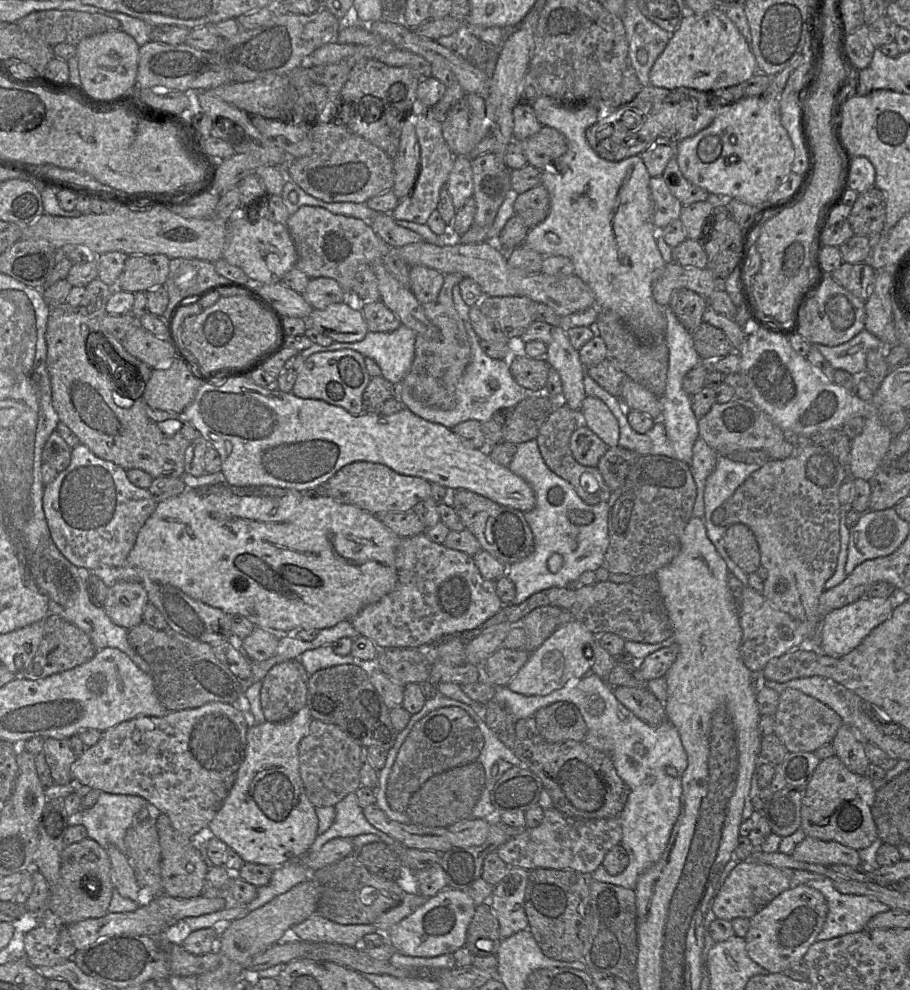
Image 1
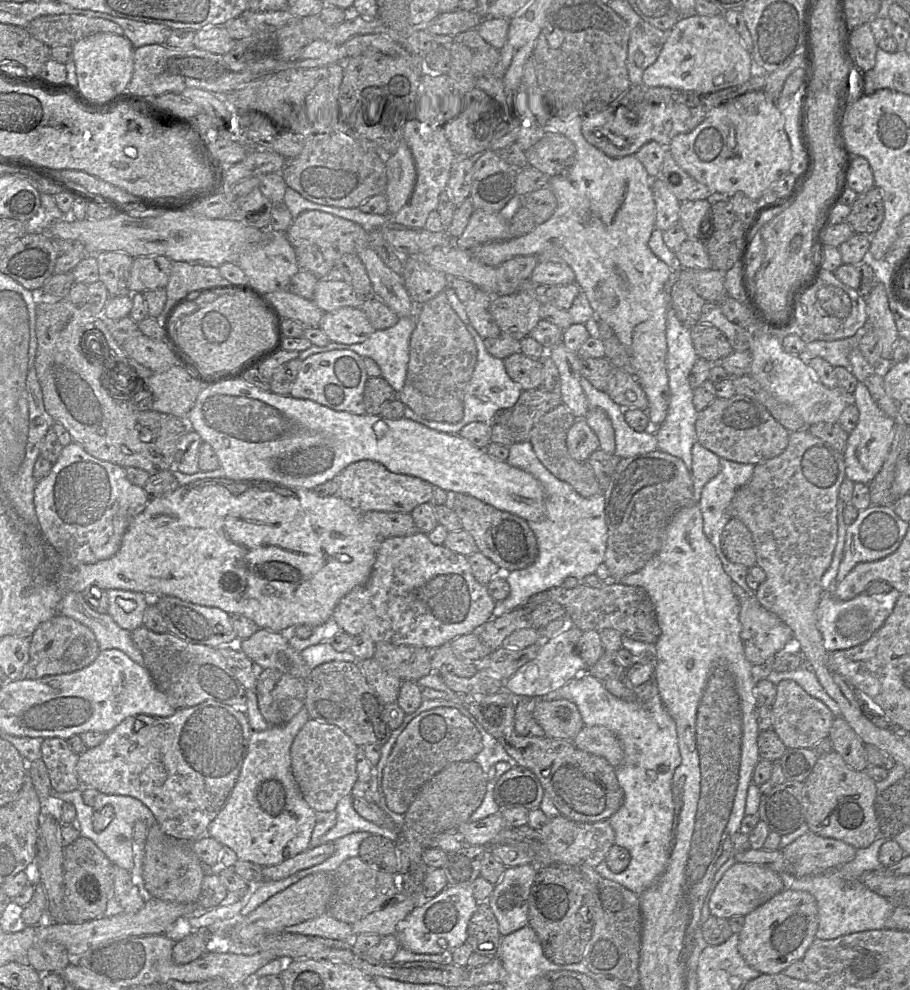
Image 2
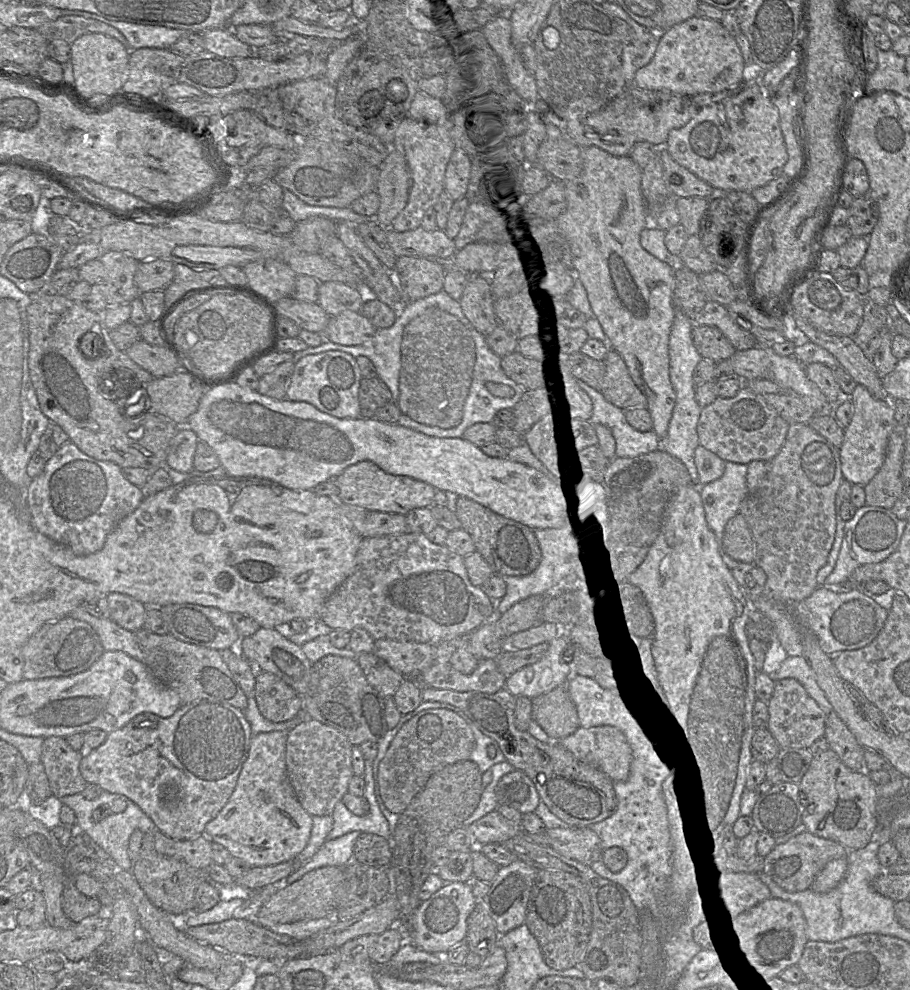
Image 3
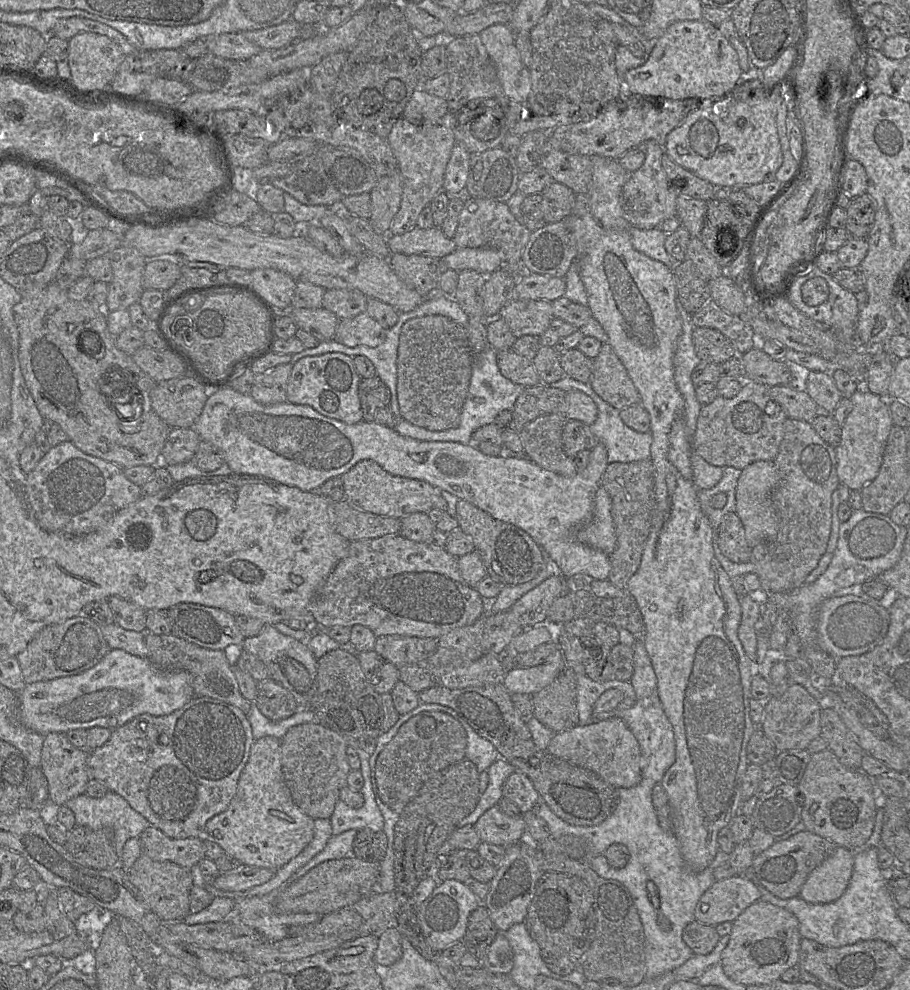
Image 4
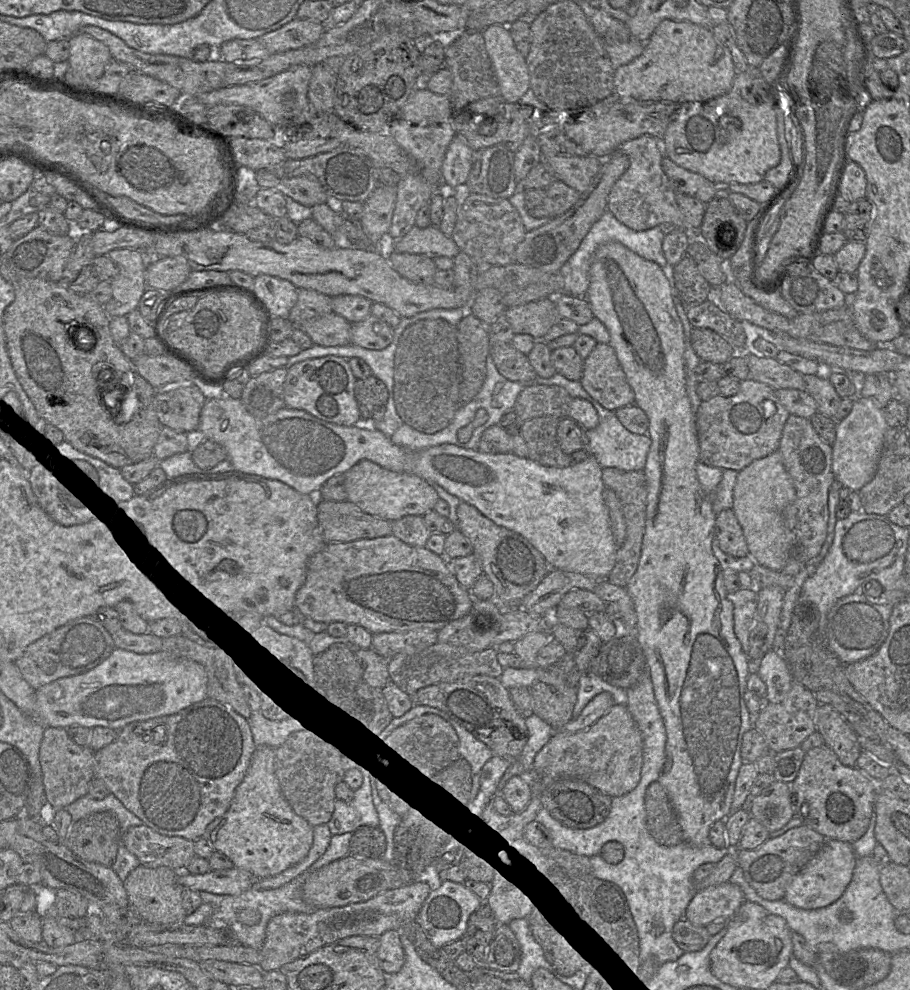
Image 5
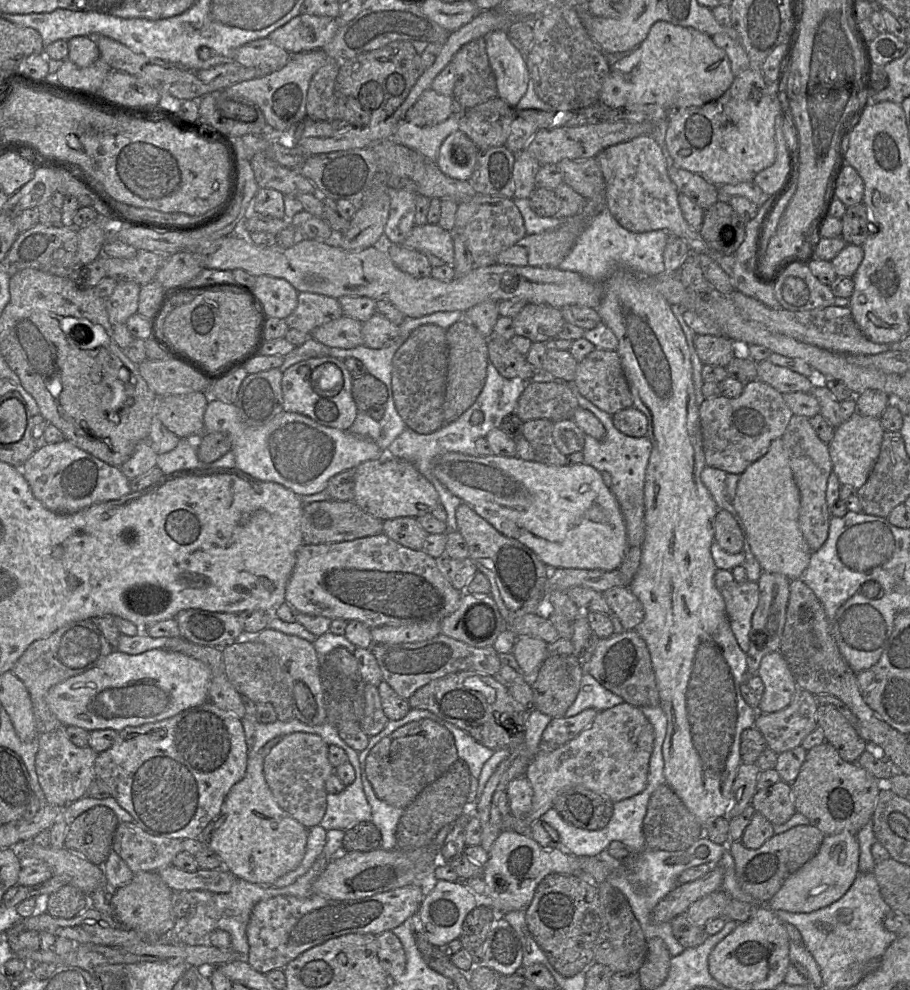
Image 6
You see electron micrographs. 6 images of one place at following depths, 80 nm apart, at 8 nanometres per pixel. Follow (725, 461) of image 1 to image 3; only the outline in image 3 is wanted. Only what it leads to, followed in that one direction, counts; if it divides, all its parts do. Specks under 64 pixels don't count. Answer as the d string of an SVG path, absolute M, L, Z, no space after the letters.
M725 462L723 475L699 490L707 525L717 539L717 550L728 520L739 513L741 501L748 495L747 465Z

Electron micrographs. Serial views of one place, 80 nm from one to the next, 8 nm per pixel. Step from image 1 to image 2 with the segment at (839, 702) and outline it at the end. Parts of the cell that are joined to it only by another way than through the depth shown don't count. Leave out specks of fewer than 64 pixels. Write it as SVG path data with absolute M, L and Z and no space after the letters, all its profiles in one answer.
M808 666L786 672L771 671L771 673L767 675L765 679L770 681L775 686L782 680L794 681L807 694L824 703L835 717L841 716L839 705L826 693L815 673Z

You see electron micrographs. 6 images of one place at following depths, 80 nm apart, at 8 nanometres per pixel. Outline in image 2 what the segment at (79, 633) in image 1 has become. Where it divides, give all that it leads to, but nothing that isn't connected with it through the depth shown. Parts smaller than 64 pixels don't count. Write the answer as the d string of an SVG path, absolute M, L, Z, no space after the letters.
M60 614L42 622L30 639L29 661L21 674L25 679L38 679L80 670L91 664L100 652L95 636L87 626Z

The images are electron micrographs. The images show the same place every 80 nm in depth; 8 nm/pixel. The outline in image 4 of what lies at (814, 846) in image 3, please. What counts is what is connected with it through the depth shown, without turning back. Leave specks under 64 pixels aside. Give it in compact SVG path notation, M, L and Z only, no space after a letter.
M804 830L786 840L775 841L768 849L755 855L749 870L745 871L746 876L778 898L793 898L799 896L810 873L832 853L835 847L836 845L828 839Z

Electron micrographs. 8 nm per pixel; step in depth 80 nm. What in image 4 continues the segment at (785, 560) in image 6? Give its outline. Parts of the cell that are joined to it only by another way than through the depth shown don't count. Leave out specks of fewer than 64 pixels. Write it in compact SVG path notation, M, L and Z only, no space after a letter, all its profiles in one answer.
M774 460L755 461L746 466L736 488L736 514L740 518L745 537L751 548L762 542L773 541L778 533L777 516L772 504L772 493L777 486L778 471Z

